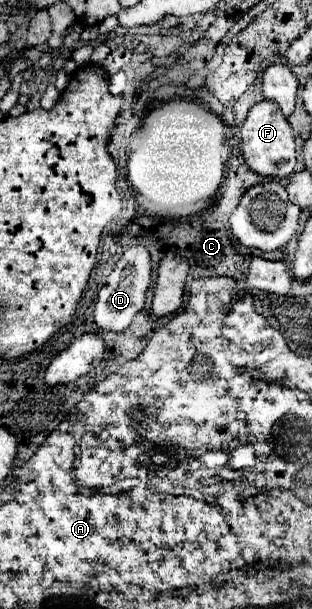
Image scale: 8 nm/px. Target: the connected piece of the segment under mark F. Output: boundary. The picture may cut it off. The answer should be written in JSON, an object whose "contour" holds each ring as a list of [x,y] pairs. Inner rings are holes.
{"contour":[[[263,100],[257,102],[251,110],[249,116],[245,118],[241,126],[241,140],[243,140],[243,158],[249,170],[261,176],[271,176],[271,178],[289,178],[295,172],[295,134],[289,126],[289,122],[283,118],[281,110],[277,104]]]}

